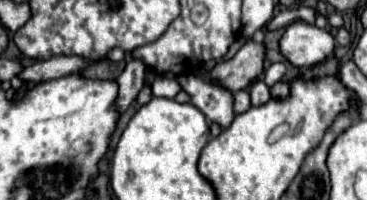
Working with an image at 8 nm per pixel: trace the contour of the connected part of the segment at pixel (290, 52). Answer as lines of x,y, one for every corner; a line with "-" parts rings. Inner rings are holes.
292,22
280,38
282,56
298,68
310,68
324,62
334,54
334,48
336,40
328,30
306,22

